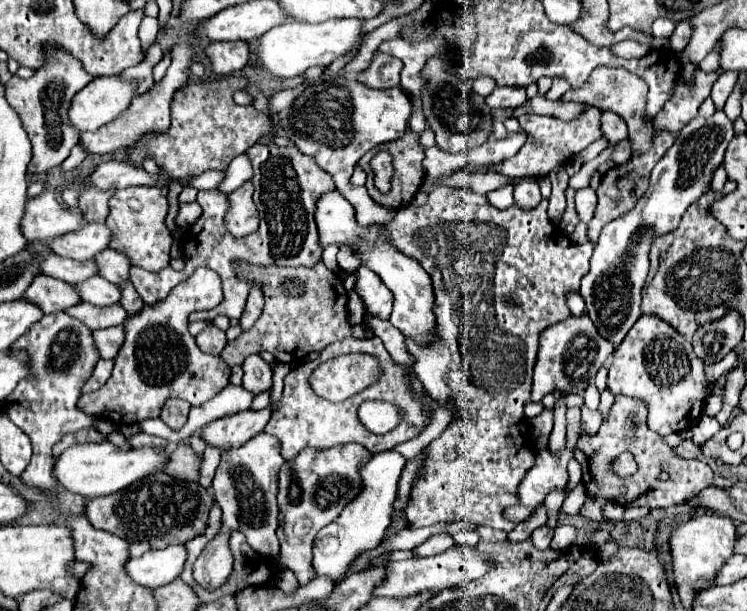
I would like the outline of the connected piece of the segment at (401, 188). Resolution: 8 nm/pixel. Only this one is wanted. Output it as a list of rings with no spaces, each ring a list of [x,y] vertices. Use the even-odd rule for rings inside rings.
[[[407,129],[405,137],[401,137],[399,141],[383,143],[383,145],[377,145],[375,149],[367,151],[367,153],[361,157],[359,165],[361,165],[361,167],[365,169],[365,173],[367,173],[367,189],[369,189],[369,195],[371,195],[375,201],[379,201],[379,205],[385,205],[385,207],[391,207],[391,209],[401,209],[403,205],[409,205],[409,203],[413,201],[415,193],[421,189],[421,183],[423,183],[423,177],[425,177],[423,167],[421,167],[421,159],[423,159],[423,147],[419,145],[419,137],[415,137],[415,133],[411,133],[411,129]],[[379,151],[387,151],[387,153],[393,157],[393,165],[395,165],[395,179],[393,179],[393,185],[395,185],[395,187],[393,187],[389,193],[377,191],[375,181],[373,181],[373,169],[371,169],[371,165],[369,165],[369,161],[371,161]]]

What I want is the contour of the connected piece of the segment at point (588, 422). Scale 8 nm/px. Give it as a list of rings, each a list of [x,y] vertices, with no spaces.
[[[584,404],[581,409],[581,420],[583,422],[582,430],[587,431],[589,435],[595,435],[601,425],[602,416],[599,410],[589,411]]]

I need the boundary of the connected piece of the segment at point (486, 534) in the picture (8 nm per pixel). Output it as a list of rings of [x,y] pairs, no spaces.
[[[477,527],[477,533],[483,541],[491,541],[491,543],[505,541],[505,537],[507,537],[505,531],[495,531],[495,529],[487,529],[487,527]]]

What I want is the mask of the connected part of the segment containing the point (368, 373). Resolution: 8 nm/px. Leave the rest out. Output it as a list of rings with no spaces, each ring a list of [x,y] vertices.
[[[349,353],[349,355],[341,355],[335,357],[331,361],[321,363],[315,373],[311,375],[311,387],[319,397],[351,397],[359,391],[363,391],[367,385],[377,383],[381,377],[381,365],[373,355],[365,355],[365,353]]]

